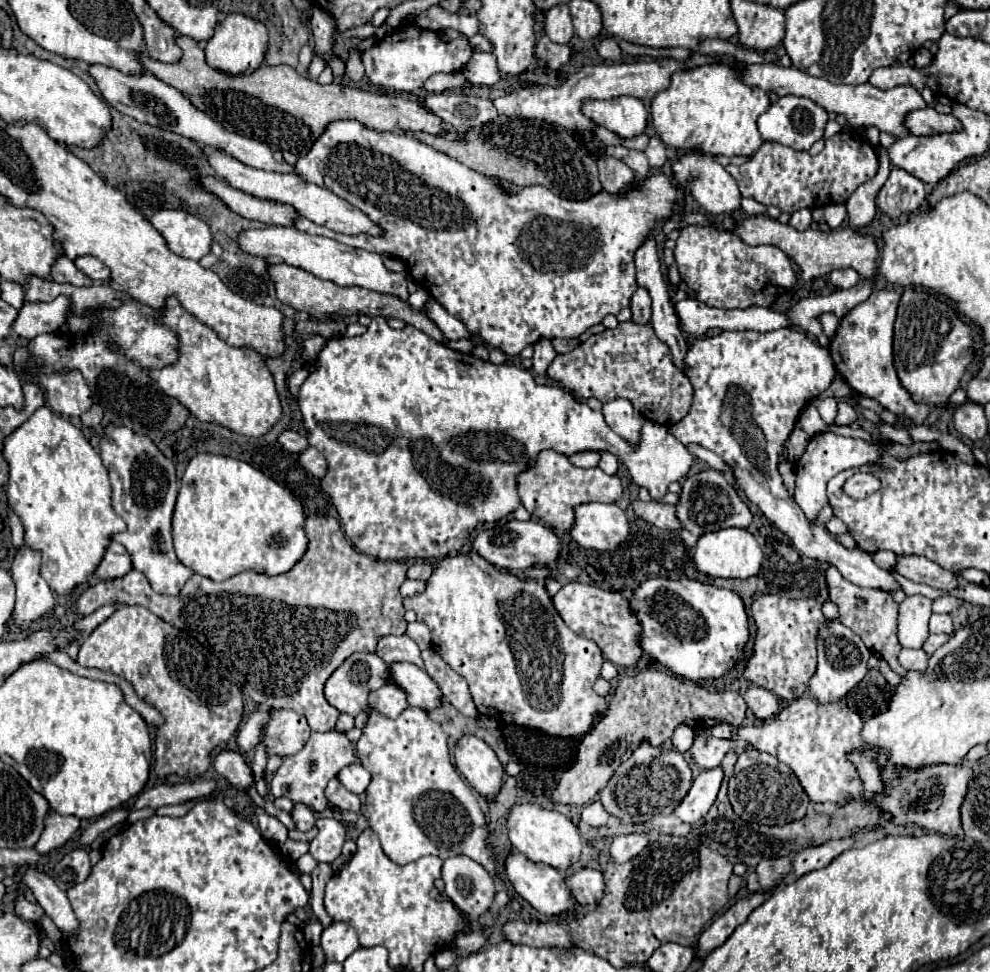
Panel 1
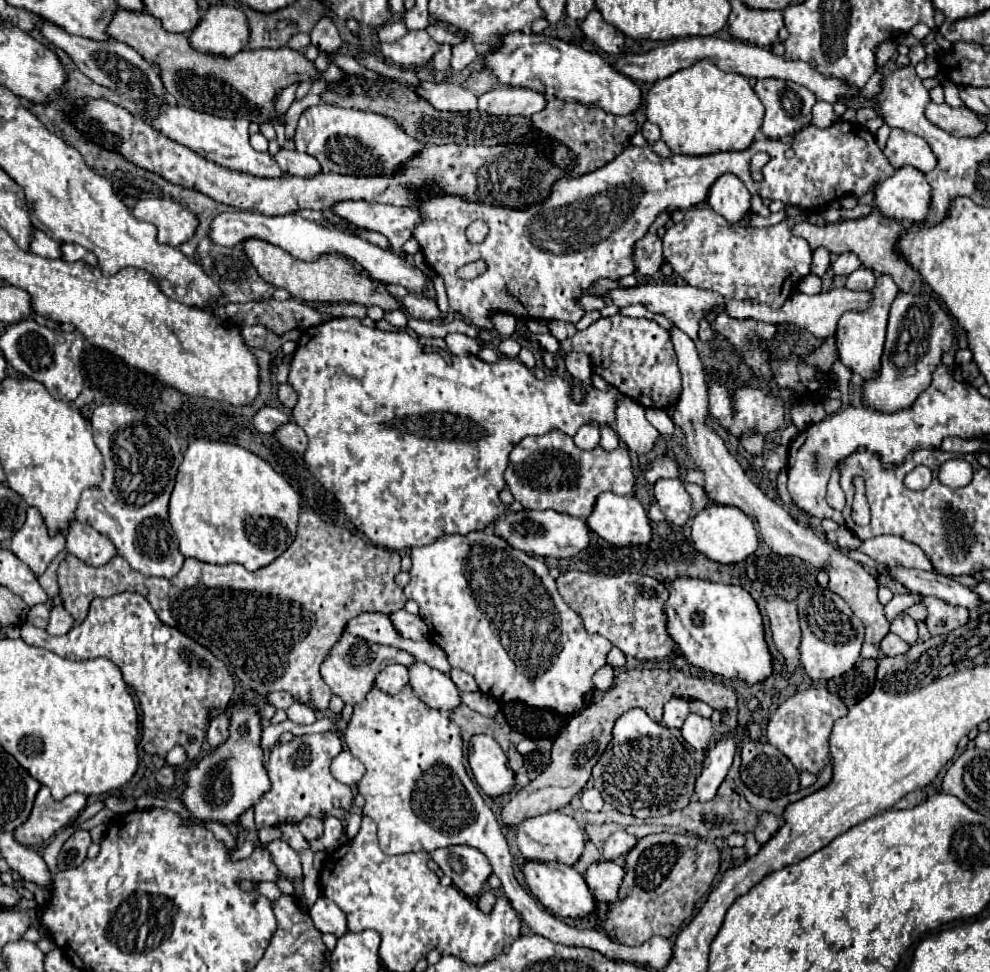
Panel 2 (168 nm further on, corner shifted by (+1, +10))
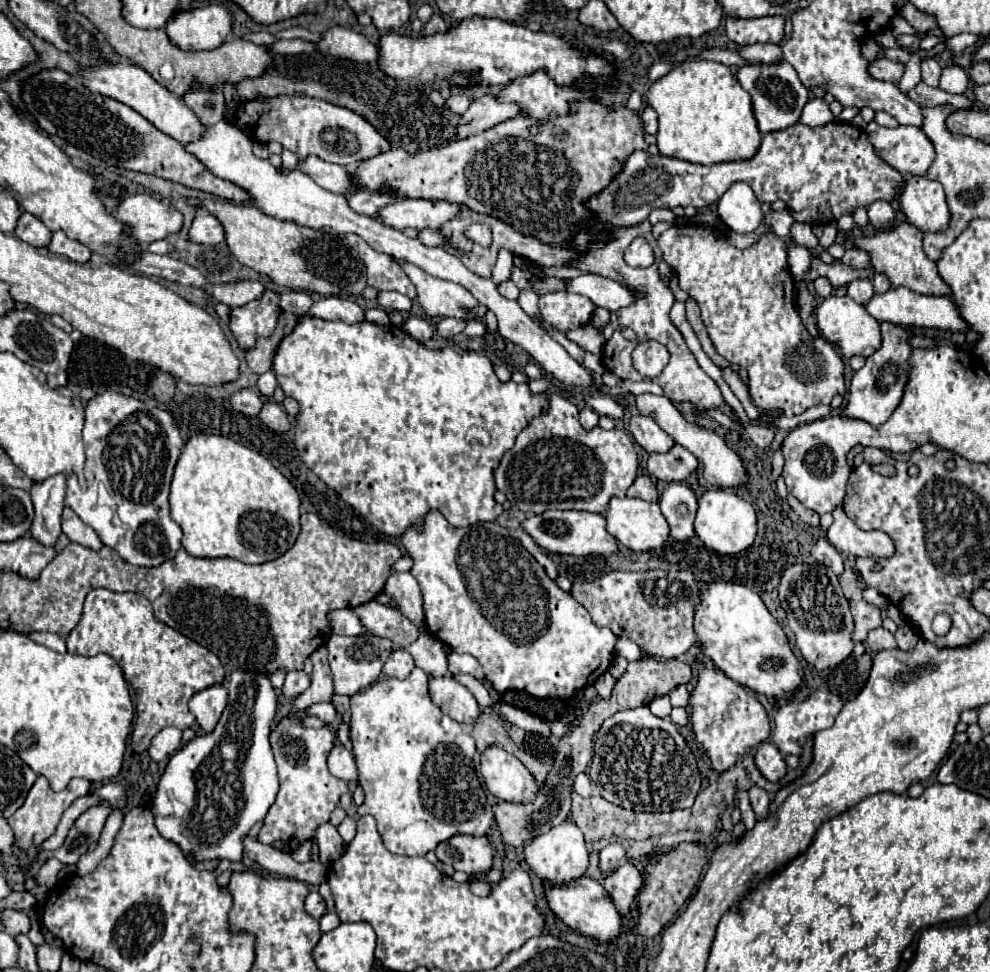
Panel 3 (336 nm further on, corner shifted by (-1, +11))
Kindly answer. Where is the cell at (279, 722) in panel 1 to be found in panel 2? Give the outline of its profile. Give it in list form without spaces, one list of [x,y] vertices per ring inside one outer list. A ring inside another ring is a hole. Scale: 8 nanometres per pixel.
[[[292,703],[288,709],[288,719],[292,719],[294,723],[302,723],[302,725],[310,725],[316,721],[316,713],[312,707],[304,705],[304,703]]]

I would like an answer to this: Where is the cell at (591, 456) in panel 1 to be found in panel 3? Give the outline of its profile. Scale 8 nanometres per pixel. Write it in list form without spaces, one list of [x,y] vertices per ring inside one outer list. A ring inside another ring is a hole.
[[[590,408],[580,410],[580,424],[582,424],[582,428],[586,428],[586,430],[596,428],[596,426],[598,426],[598,414],[596,414],[594,410],[590,410]]]

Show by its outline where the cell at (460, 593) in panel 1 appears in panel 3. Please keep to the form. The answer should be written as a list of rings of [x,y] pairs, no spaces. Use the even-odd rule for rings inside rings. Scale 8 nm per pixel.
[[[430,512],[430,516],[426,516],[426,524],[424,524],[424,532],[416,532],[412,528],[408,528],[402,536],[402,544],[406,546],[410,558],[414,560],[414,566],[410,570],[410,574],[418,580],[420,584],[420,592],[422,592],[422,602],[424,602],[424,616],[426,616],[426,628],[446,646],[450,646],[454,652],[460,654],[472,654],[484,670],[484,676],[488,682],[492,682],[496,692],[506,692],[506,690],[522,690],[528,692],[534,698],[546,700],[546,698],[560,698],[560,700],[568,700],[574,698],[574,694],[586,686],[592,686],[598,676],[602,676],[608,666],[612,664],[612,654],[614,654],[614,644],[616,644],[616,636],[610,632],[610,628],[598,628],[594,626],[594,622],[590,620],[590,614],[586,612],[586,608],[576,602],[572,598],[572,594],[562,592],[554,580],[548,578],[546,570],[536,562],[536,558],[520,544],[518,538],[514,538],[514,534],[508,528],[502,528],[496,522],[480,522],[474,524],[470,528],[454,528],[446,522],[446,518],[440,512]]]

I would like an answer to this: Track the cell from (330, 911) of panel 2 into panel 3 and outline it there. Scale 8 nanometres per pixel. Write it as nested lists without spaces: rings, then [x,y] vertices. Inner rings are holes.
[[[312,890],[312,892],[308,894],[308,898],[306,898],[306,912],[308,912],[312,918],[316,918],[316,920],[320,920],[320,918],[326,914],[326,902],[324,902],[324,898],[318,894],[318,890]]]

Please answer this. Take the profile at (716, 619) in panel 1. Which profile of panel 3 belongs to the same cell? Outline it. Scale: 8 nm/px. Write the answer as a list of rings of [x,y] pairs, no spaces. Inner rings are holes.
[[[712,582],[694,600],[694,632],[700,650],[728,678],[768,698],[786,698],[802,684],[802,666],[792,654],[786,634],[766,610],[760,596],[742,584]]]

